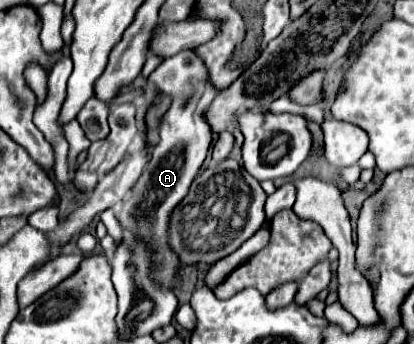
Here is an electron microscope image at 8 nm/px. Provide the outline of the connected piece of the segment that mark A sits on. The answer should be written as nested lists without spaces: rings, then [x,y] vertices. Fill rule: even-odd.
[[[181,51],[165,59],[151,73],[149,83],[153,83],[163,95],[169,95],[173,103],[161,119],[159,143],[153,149],[151,161],[147,163],[139,181],[131,187],[129,197],[123,201],[117,213],[117,219],[123,231],[137,235],[137,239],[145,235],[145,239],[157,247],[157,255],[153,255],[153,259],[157,259],[157,283],[169,291],[175,291],[181,287],[181,277],[179,259],[173,255],[173,251],[169,251],[169,215],[173,213],[173,207],[177,207],[177,203],[181,203],[181,199],[189,193],[199,167],[205,161],[207,149],[211,145],[211,127],[207,125],[203,113],[215,99],[217,89],[209,85],[207,69],[201,59],[193,55],[193,51]]]

